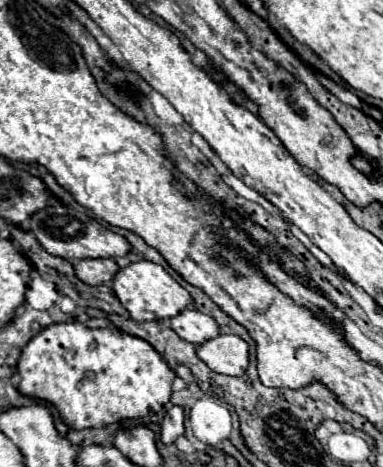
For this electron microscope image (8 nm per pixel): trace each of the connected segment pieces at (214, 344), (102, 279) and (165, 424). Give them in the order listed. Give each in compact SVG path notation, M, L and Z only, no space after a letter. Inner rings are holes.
M218 335L196 347L196 355L216 373L242 375L248 367L248 345L238 335Z
M82 259L74 265L76 277L88 285L102 285L102 283L110 283L114 273L120 267L116 265L114 259Z
M170 407L160 423L160 441L164 445L170 445L184 433L184 409L182 407Z

